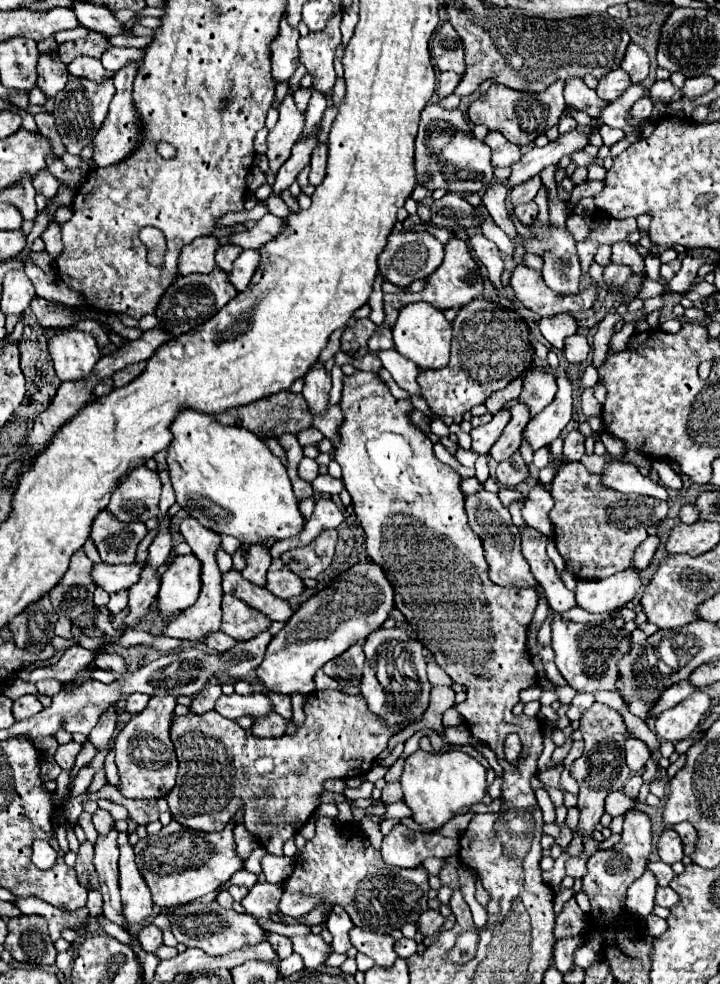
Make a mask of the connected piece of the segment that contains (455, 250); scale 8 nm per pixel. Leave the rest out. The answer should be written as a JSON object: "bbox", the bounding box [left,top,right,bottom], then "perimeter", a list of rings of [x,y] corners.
{"bbox":[384,238,482,326],"perimeter":[[[452,238],[448,244],[446,244],[446,256],[444,256],[444,262],[440,264],[440,268],[428,276],[428,284],[422,292],[414,294],[414,292],[400,292],[400,294],[384,294],[384,310],[386,310],[386,324],[392,326],[396,322],[396,316],[398,316],[398,310],[410,302],[428,302],[440,310],[446,310],[446,308],[462,308],[464,304],[468,304],[474,296],[480,296],[482,294],[482,278],[480,278],[480,272],[478,272],[478,264],[474,262],[472,254],[470,254],[470,248],[464,240],[460,238]]]}

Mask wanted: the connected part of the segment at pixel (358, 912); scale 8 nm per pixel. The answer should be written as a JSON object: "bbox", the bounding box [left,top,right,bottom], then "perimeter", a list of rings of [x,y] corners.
{"bbox":[286,818,428,934],"perimeter":[[[334,818],[316,820],[316,836],[306,842],[304,850],[294,862],[294,872],[286,882],[288,892],[320,894],[324,904],[314,908],[302,918],[286,918],[286,924],[318,924],[322,922],[324,908],[328,904],[342,906],[354,926],[364,928],[374,934],[392,934],[392,930],[402,928],[406,922],[418,922],[420,914],[428,910],[428,872],[420,868],[388,868],[384,864],[380,850],[376,850],[358,824],[336,826]]]}

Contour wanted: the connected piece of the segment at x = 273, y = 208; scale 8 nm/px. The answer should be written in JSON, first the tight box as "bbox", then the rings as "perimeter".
{"bbox":[262,196,288,218],"perimeter":[[[268,196],[266,200],[262,200],[262,204],[266,204],[268,206],[270,213],[274,214],[274,216],[280,216],[280,218],[286,218],[288,216],[288,206],[284,204],[284,200],[280,198],[280,196]]]}

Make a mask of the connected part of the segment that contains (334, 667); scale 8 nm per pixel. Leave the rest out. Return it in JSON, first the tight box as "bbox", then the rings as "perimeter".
{"bbox":[324,644,364,688],"perimeter":[[[360,644],[350,646],[344,654],[324,664],[324,674],[334,678],[342,688],[344,686],[358,686],[362,678],[362,666],[364,666],[364,652]]]}

